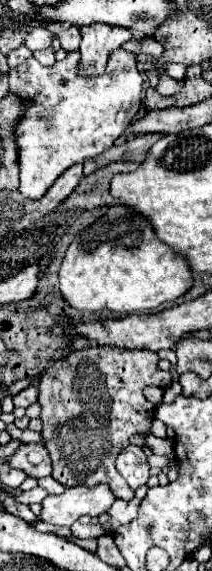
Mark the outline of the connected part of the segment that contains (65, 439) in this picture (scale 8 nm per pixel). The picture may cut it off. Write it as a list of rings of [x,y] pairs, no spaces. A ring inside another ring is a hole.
[[[93,346],[85,350],[75,350],[63,360],[57,360],[51,368],[43,372],[39,378],[39,404],[41,404],[41,422],[43,422],[43,438],[45,448],[53,460],[53,478],[63,486],[97,486],[109,484],[113,494],[121,500],[131,500],[133,490],[121,480],[119,472],[115,470],[117,454],[129,444],[129,438],[135,434],[143,434],[148,440],[148,447],[153,454],[159,456],[175,456],[173,440],[171,438],[157,438],[151,432],[153,412],[155,406],[143,396],[147,386],[167,388],[173,382],[171,372],[163,372],[157,366],[159,358],[155,352],[149,350],[127,350],[127,348],[113,348],[113,346]]]

